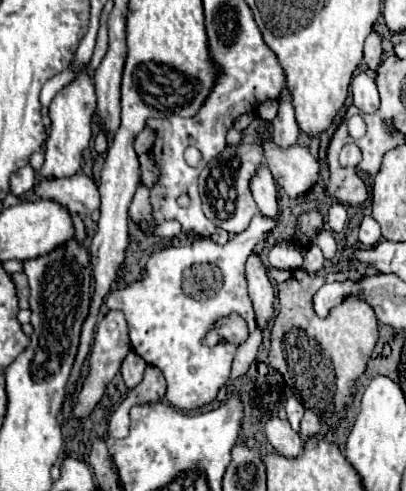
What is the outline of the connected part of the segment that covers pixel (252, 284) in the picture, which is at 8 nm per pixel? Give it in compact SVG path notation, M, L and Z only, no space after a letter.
M252 253L246 263L246 279L248 279L248 295L252 299L256 321L264 329L270 315L274 313L274 287L266 275L266 265L260 261L258 253Z

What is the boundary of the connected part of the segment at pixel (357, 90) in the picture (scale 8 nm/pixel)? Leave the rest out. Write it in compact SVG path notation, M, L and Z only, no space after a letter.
M360 71L358 75L354 75L354 79L350 83L350 89L352 89L354 105L362 113L374 113L374 111L378 111L378 105L380 105L378 89L376 89L374 79L368 73Z

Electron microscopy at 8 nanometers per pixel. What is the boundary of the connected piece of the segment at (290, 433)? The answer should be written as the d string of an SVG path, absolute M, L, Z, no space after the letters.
M272 417L266 423L266 439L270 441L270 445L284 457L296 457L302 451L302 439L300 435L290 427L288 421Z

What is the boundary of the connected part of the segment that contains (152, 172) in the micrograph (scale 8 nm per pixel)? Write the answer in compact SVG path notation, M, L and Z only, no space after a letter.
M142 153L140 155L140 169L142 169L142 185L146 185L148 189L154 187L154 183L160 179L160 167L156 165L154 157L150 153Z

